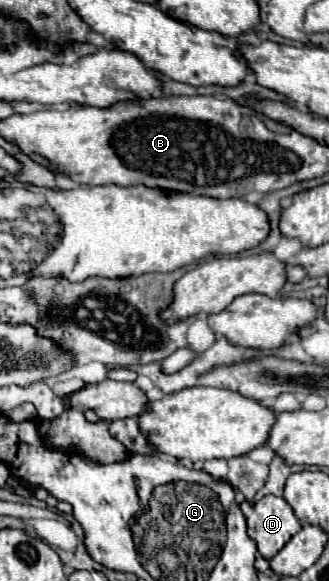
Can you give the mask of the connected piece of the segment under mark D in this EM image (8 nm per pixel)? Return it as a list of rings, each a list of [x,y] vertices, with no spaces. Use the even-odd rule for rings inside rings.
[[[274,495],[256,501],[248,517],[248,535],[256,541],[258,553],[264,559],[272,559],[300,529],[302,525],[292,507],[282,497]]]

